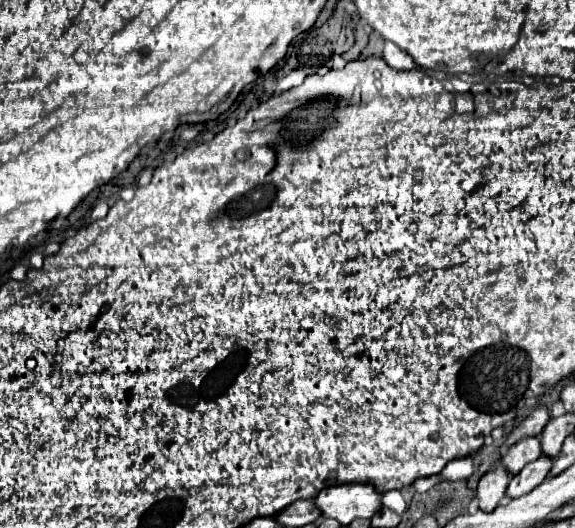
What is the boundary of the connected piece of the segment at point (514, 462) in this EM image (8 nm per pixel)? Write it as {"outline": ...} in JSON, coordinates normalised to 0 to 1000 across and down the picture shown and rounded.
{"outline":[[[917,828],[903,839],[896,839],[892,847],[885,847],[875,866],[871,866],[871,881],[878,884],[885,903],[896,903],[917,877],[937,869],[937,828]]]}

